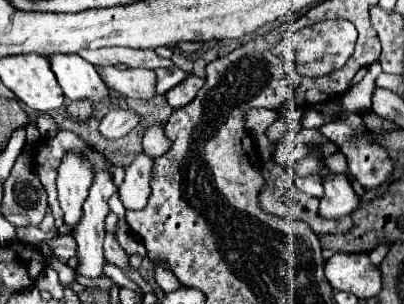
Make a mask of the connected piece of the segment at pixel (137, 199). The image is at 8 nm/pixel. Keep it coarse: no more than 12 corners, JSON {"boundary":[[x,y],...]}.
{"boundary":[[142,153],[118,189],[124,209],[148,205],[152,157]]}

